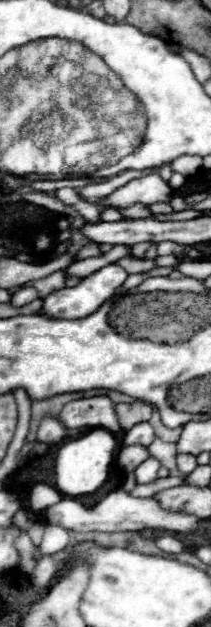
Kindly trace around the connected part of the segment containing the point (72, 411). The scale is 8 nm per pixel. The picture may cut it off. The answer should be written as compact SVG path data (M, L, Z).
M106 395L70 401L58 417L68 429L104 427L112 433L122 433L122 427L118 425L118 419L114 413L114 403Z

